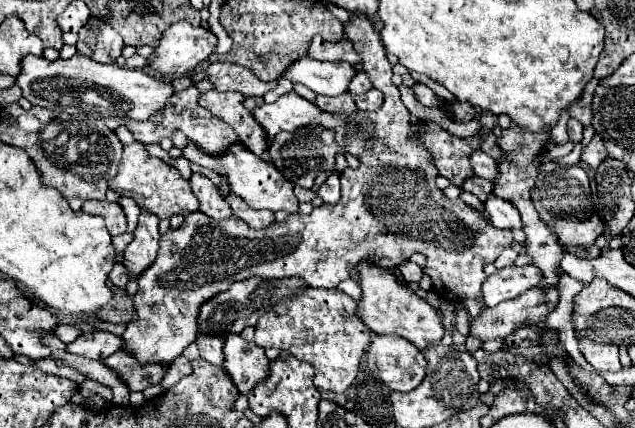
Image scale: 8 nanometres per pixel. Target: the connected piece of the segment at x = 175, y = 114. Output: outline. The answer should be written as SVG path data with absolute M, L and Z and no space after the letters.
M189 87L189 89L185 89L185 91L177 91L171 99L169 99L169 103L167 103L167 107L159 113L159 115L153 115L149 121L129 121L127 123L127 129L133 133L133 137L137 139L137 141L141 141L141 143L159 143L163 137L171 137L173 135L173 131L183 131L185 133L185 137L197 147L197 149L201 149L201 153L209 153L209 155L213 155L213 157L219 157L219 155L223 155L231 145L235 145L235 143L241 143L239 141L239 137L237 137L237 133L235 133L235 129L231 127L231 125L227 125L225 121L221 121L221 119L217 119L211 111L207 111L207 109L203 109L199 103L199 91L197 91L197 87Z

